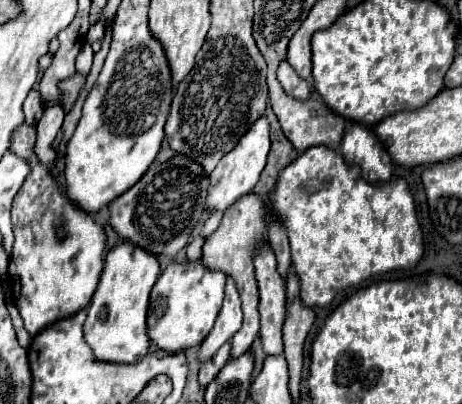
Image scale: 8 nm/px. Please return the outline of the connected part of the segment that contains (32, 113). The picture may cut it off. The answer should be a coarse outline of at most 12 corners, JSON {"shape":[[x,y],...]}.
{"shape":[[31,90],[24,115],[28,125],[36,125],[46,103],[39,91]]}

